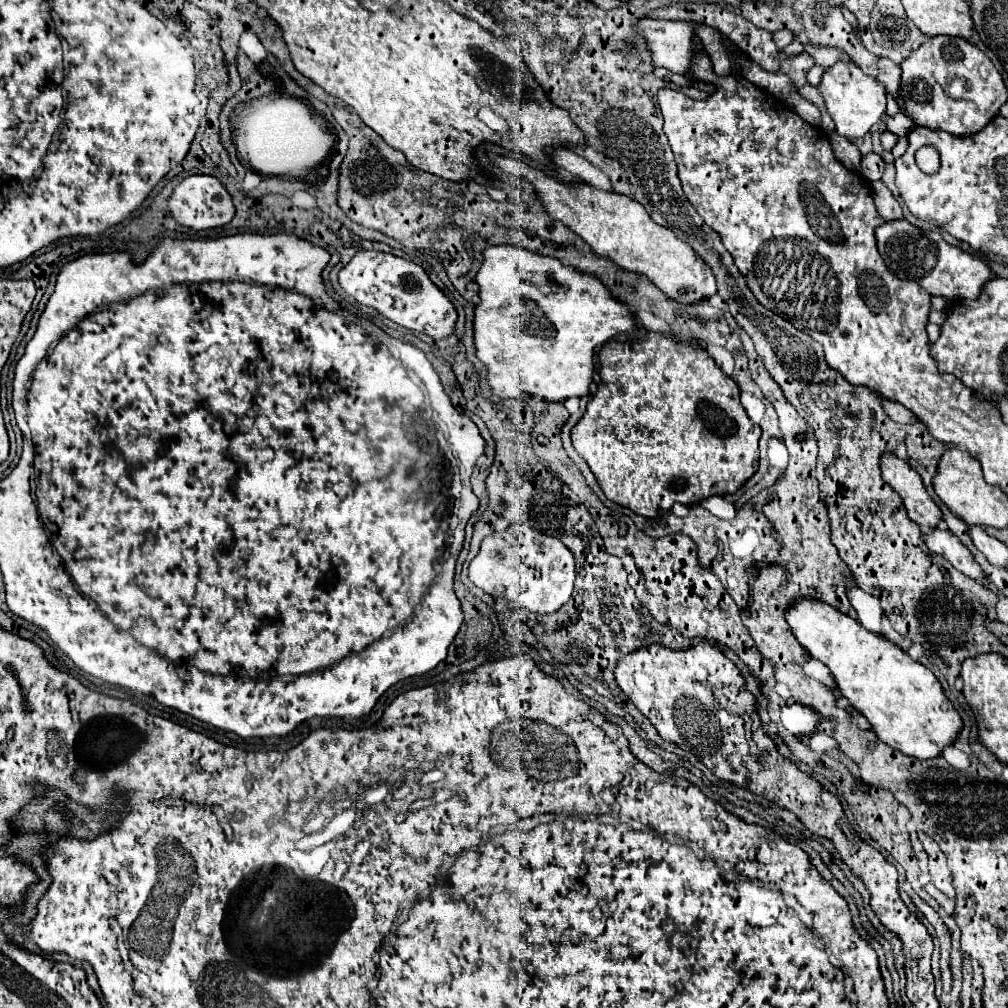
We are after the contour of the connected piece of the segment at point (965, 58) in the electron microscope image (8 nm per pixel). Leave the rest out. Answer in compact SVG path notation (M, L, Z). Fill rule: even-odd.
M934 36L928 38L916 52L912 52L902 62L902 88L900 88L904 108L914 116L916 126L926 126L934 130L944 130L954 136L970 136L980 132L994 116L1002 104L1006 104L1006 86L994 64L964 38Z

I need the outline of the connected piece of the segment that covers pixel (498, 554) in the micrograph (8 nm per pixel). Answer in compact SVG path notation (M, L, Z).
M510 524L506 530L488 534L468 568L470 580L490 596L506 596L518 608L536 614L560 610L572 594L576 566L572 552L554 536L526 524Z

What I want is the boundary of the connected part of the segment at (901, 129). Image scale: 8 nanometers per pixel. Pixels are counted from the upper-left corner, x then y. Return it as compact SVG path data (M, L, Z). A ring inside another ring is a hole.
M896 114L896 116L892 116L892 118L884 118L886 120L886 128L890 130L890 132L894 132L894 134L898 134L898 136L906 136L910 130L912 130L912 122L904 116L904 114Z

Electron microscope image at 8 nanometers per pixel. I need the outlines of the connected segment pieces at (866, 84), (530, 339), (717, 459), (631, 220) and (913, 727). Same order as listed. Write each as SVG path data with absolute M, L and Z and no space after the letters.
M836 62L822 76L818 86L826 100L826 108L836 124L836 132L848 140L870 132L886 112L886 88L872 76L864 74L854 62Z
M502 244L484 250L482 268L476 274L480 286L480 304L474 316L476 356L488 368L488 382L494 394L516 398L516 390L540 396L550 402L562 402L572 396L586 396L596 370L594 354L606 340L618 334L632 334L640 328L632 310L620 302L594 274L564 266L552 256L542 256L520 246Z
M644 332L642 338L632 340L628 344L612 344L612 340L606 342L598 352L598 362L600 362L602 382L598 384L596 394L588 402L584 416L572 428L572 442L574 442L576 452L588 462L592 474L596 476L596 480L608 500L612 500L624 508L630 508L634 514L640 514L644 518L656 518L658 514L666 514L674 506L674 502L690 506L690 504L702 502L708 496L734 494L756 472L758 456L760 456L760 450L758 450L760 426L752 424L752 420L746 416L744 406L740 402L740 390L736 388L736 382L716 366L716 362L708 356L708 352L704 348L696 350L692 346L692 342L684 342L684 340L670 338L670 336L660 336L656 332Z
M490 154L490 160L500 170L532 182L546 212L576 232L582 240L586 240L596 254L614 260L622 268L648 276L648 280L654 282L668 298L680 304L692 304L716 294L716 280L708 264L692 250L690 244L680 240L668 228L656 224L644 206L632 198L618 192L598 190L588 184L566 186L516 158Z
M796 600L794 606L786 612L786 622L790 624L798 642L804 648L808 648L810 656L830 668L842 696L848 698L848 702L870 722L872 730L882 742L918 760L938 758L946 746L952 746L956 742L958 734L964 728L960 714L956 712L952 702L946 698L938 678L918 660L912 660L906 652L902 652L900 646L896 646L884 636L868 632L854 618L818 600Z

